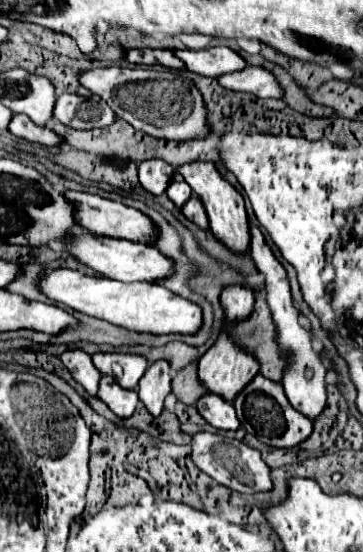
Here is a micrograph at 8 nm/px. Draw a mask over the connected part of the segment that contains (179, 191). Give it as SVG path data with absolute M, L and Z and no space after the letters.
M173 180L171 186L165 190L165 194L175 202L177 208L181 208L181 206L191 198L193 190L191 190L191 186L187 186L187 182L183 182L183 180Z

